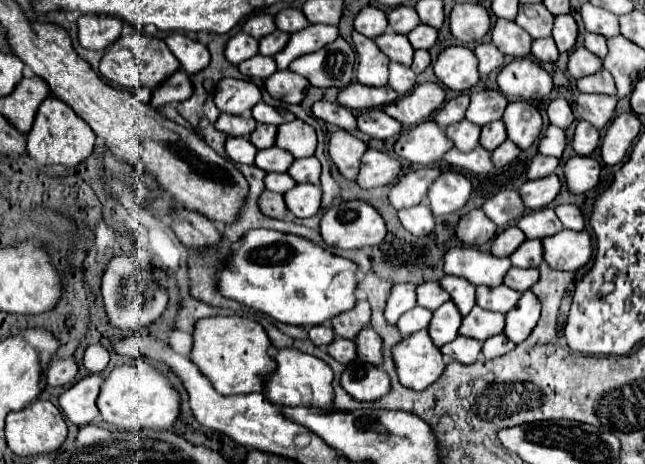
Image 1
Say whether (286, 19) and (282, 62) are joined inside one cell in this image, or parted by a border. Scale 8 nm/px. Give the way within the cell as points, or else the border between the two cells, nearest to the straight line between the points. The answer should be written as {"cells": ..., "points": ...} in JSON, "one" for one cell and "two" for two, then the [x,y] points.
{"cells":"two","points":[[290,35],[293,35],[295,32],[299,32],[299,30],[304,30],[307,26],[309,26],[310,23]]}

